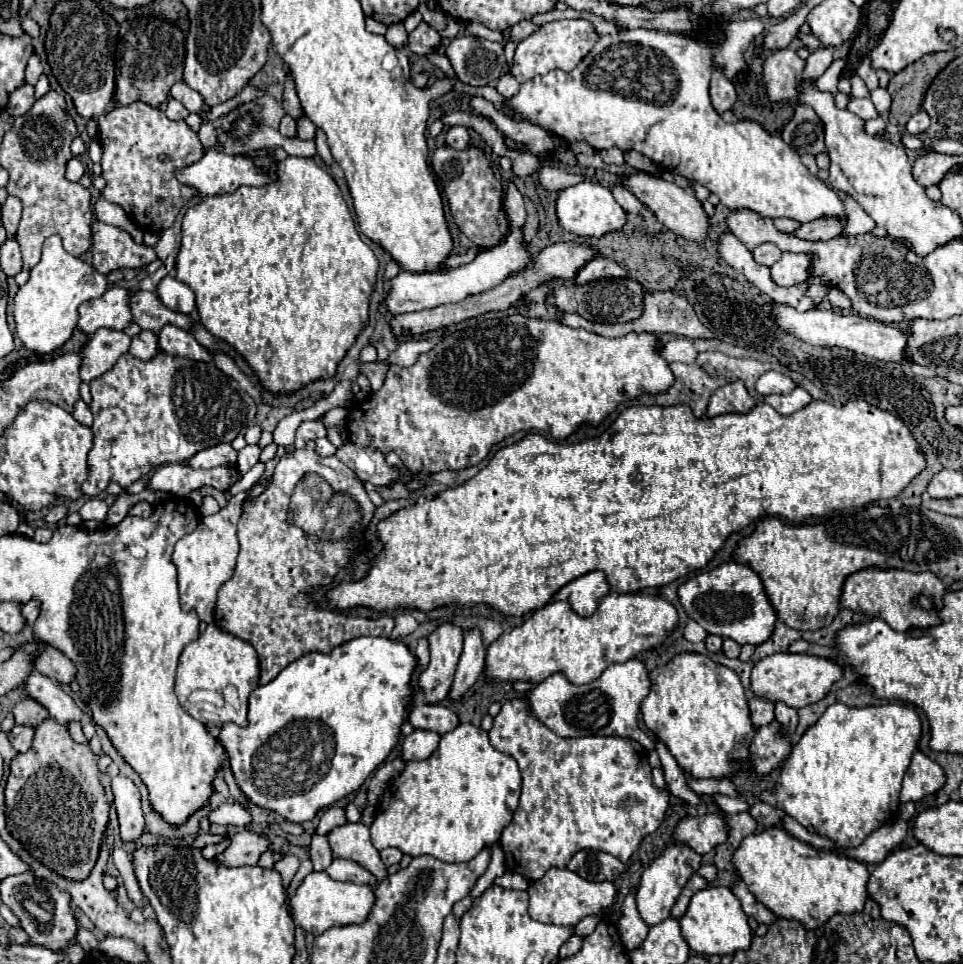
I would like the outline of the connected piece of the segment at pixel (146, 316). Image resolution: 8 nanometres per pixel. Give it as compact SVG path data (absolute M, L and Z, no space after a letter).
M141 289L129 291L129 293L131 293L131 313L141 329L149 329L157 333L163 325L171 323L171 325L191 331L191 325L195 321L193 315L183 315L183 313L175 313L167 309L155 293L141 291Z

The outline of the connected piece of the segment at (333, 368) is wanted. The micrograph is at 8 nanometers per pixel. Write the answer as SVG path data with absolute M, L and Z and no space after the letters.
M287 157L279 165L279 179L263 185L263 187L239 187L235 193L223 195L221 199L203 199L199 205L189 207L187 213L183 215L183 225L181 225L181 249L175 261L177 269L177 279L185 285L189 285L195 293L195 305L199 311L199 321L205 325L205 329L217 337L227 341L255 371L261 387L273 395L289 395L305 385L317 381L317 379L333 379L337 373L339 361L347 355L349 347L355 343L359 331L367 325L369 321L369 297L375 289L375 279L377 279L377 257L365 245L355 229L355 221L351 217L349 207L345 205L341 191L333 177L315 165L311 159L301 159L301 157Z

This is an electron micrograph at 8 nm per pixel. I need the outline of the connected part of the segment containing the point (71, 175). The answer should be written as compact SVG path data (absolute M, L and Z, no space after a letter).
M73 157L69 163L67 163L67 179L69 181L79 181L81 177L85 175L85 167L81 165L81 161L77 157Z

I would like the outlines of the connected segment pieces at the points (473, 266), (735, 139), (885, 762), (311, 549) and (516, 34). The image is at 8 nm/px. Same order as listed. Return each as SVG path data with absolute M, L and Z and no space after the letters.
M509 227L507 237L503 237L499 245L481 251L467 265L459 265L455 269L437 269L427 273L399 273L395 279L391 279L391 291L385 303L391 315L401 315L401 313L411 313L411 311L421 311L421 309L463 301L463 297L477 295L501 285L511 273L523 271L529 261L531 261L531 253L527 251L523 241L523 227Z
M623 29L623 31L617 31L613 35L601 35L595 43L595 47L591 49L591 53L569 73L563 73L561 69L553 69L549 71L547 75L537 75L529 81L525 81L519 89L519 93L515 93L515 97L507 99L503 105L505 107L511 107L515 113L519 113L525 121L533 123L533 125L539 125L541 129L545 131L551 131L559 137L563 137L567 143L577 143L577 141L585 141L587 145L591 145L595 151L601 151L601 149L609 149L609 147L619 147L621 151L639 151L643 155L647 155L649 159L653 159L659 167L667 169L667 171L673 171L673 173L679 173L683 177L687 177L689 181L695 181L703 187L707 187L711 193L715 193L721 203L725 207L729 207L731 211L737 211L737 209L749 209L749 211L755 211L759 213L761 217L769 217L769 219L775 219L775 217L791 217L791 219L797 219L801 223L809 223L813 219L819 219L819 217L845 217L845 205L843 201L837 197L837 193L827 187L819 177L811 175L809 169L801 163L799 155L789 149L789 145L777 137L777 135L769 135L759 123L755 121L737 121L737 123L725 123L721 119L719 113L715 113L711 101L709 101L709 79L711 79L711 73L713 73L713 63L711 63L711 57L713 57L715 49L707 43L707 41L701 41L701 39L693 39L693 37L685 37L685 35L671 35L671 33L659 33L659 31L649 31L649 29Z
M841 703L831 705L815 725L811 725L805 735L793 745L787 761L781 767L779 779L775 785L777 795L769 795L763 791L757 797L727 797L715 795L715 803L725 813L747 811L757 801L769 803L777 809L783 809L795 821L799 821L809 833L817 833L821 837L831 839L837 847L849 849L861 845L875 829L895 817L899 809L899 791L903 775L909 767L911 755L917 749L917 741L921 737L921 721L911 705L905 703L887 703L877 707L847 707Z
M313 441L307 443L303 451L281 457L271 485L253 501L243 503L243 515L237 529L241 551L233 577L219 589L215 625L253 645L259 655L261 685L267 685L281 669L307 653L331 653L331 649L335 649L335 645L343 645L343 641L351 641L361 635L389 637L393 631L391 617L363 619L341 611L331 615L331 609L319 609L319 605L309 599L309 589L315 585L327 587L327 583L333 581L337 567L347 563L347 555L337 553L337 545L319 545L317 537L307 537L303 529L287 525L287 501L291 499L291 493L303 473L319 473L321 477L327 477L327 481L335 485L335 493L347 493L359 505L359 513L363 513L367 521L371 521L375 511L375 505L367 497L357 475L335 455L315 455Z
M519 21L519 25L513 25L511 27L511 35L509 35L509 39L511 41L515 41L515 43L521 43L523 39L527 39L531 33L535 33L539 27L537 25L533 25L531 21Z

